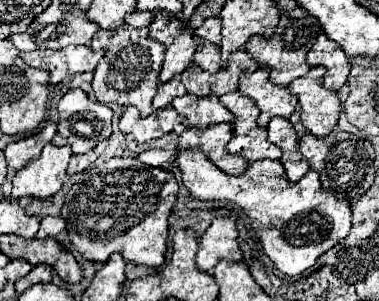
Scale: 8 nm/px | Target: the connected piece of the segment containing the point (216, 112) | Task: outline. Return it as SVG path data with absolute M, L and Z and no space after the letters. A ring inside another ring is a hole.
M185 94L173 100L173 108L183 116L185 128L209 128L213 124L231 122L233 114L219 102L217 96L193 96Z

